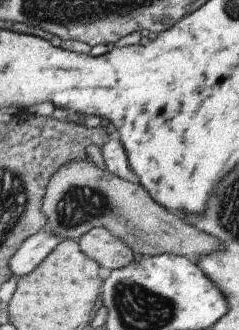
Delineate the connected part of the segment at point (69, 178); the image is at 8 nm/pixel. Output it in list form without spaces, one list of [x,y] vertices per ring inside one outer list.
[[[87,157],[76,159],[70,163],[63,163],[49,178],[45,185],[45,191],[41,201],[41,212],[45,214],[43,229],[57,238],[77,240],[92,228],[105,227],[112,235],[115,235],[120,242],[131,249],[131,252],[140,253],[142,257],[152,257],[160,254],[174,254],[184,256],[189,261],[195,261],[204,253],[212,251],[218,241],[196,231],[194,227],[186,225],[180,217],[170,215],[166,209],[156,205],[146,190],[135,180],[124,180],[108,170],[100,169]]]

